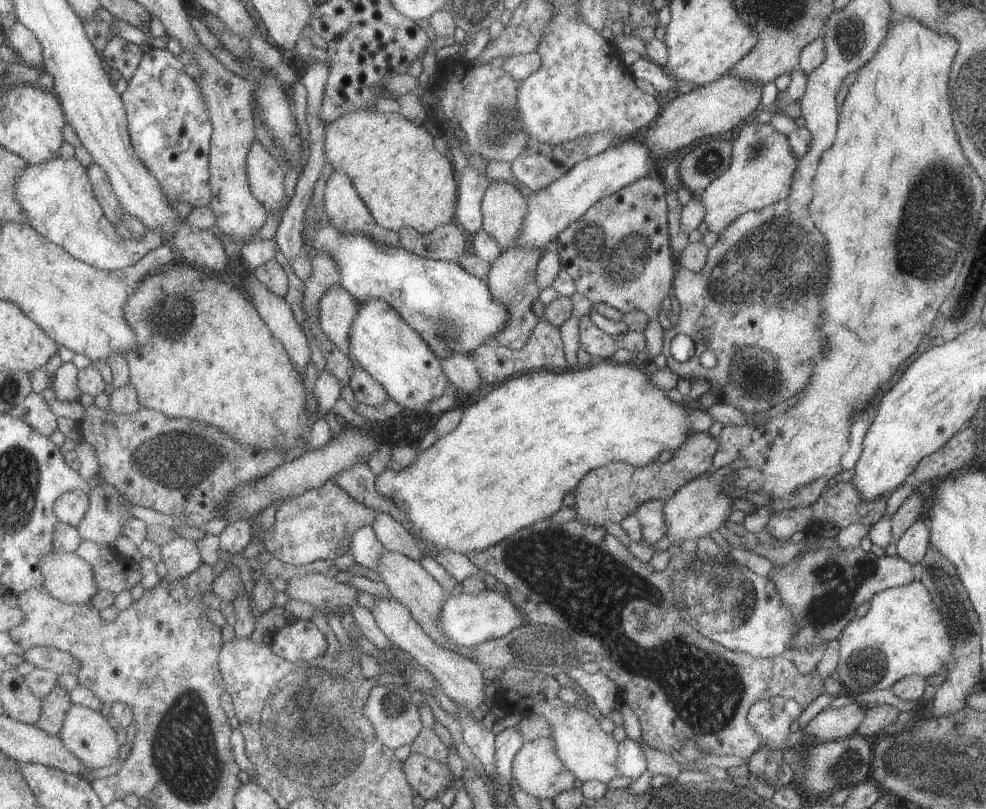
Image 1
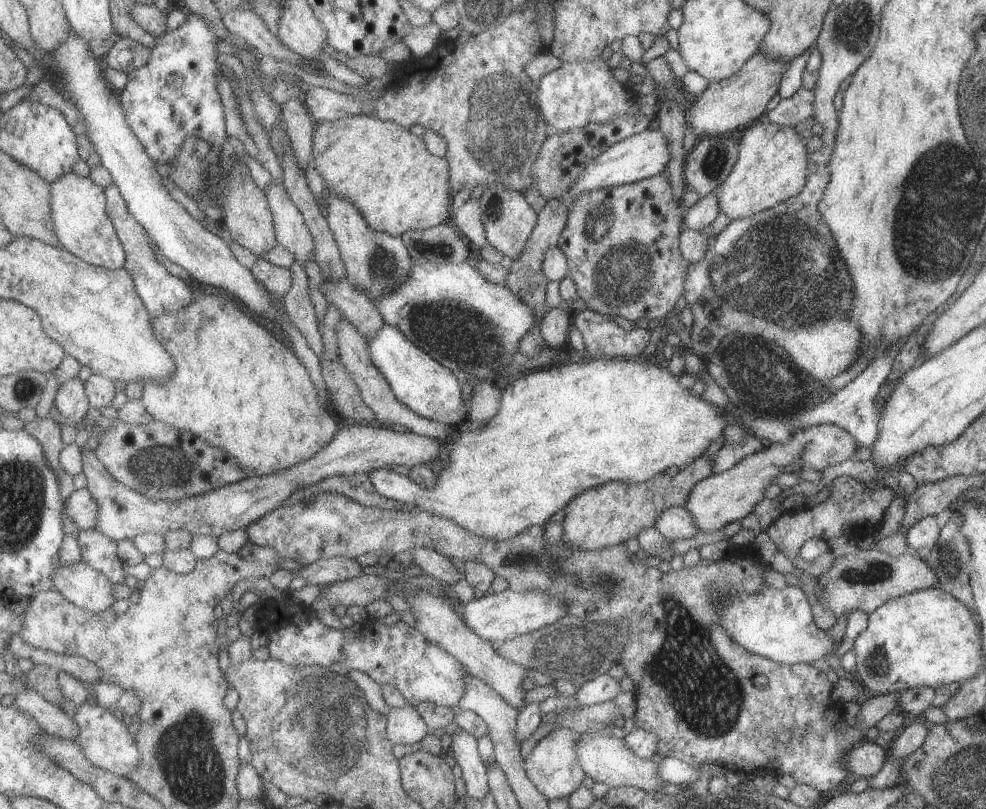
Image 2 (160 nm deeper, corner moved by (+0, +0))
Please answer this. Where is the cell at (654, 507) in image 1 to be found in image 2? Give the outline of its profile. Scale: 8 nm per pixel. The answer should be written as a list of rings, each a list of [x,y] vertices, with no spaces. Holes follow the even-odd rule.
[[[670,507],[656,519],[655,526],[664,537],[674,540],[692,538],[701,530],[686,507]]]

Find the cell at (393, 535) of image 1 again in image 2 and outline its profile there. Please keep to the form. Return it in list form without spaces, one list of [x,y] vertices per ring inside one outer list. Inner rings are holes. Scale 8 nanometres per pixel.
[[[413,549],[415,556],[412,563],[419,566],[421,570],[442,582],[447,582],[451,587],[460,580],[464,570],[459,563],[449,557],[438,554],[430,549]]]

